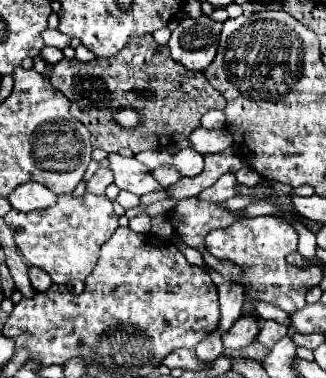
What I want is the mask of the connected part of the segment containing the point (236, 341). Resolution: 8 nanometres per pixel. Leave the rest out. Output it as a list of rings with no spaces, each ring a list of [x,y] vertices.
[[[239,317],[229,331],[221,335],[223,345],[229,349],[243,349],[247,347],[259,333],[261,321],[245,321],[245,317]]]

